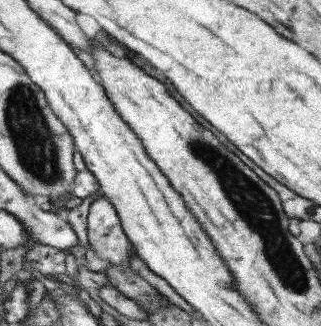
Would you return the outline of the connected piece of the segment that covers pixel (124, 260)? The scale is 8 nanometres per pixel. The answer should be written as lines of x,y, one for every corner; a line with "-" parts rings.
97,189
97,199
89,205
87,213
87,239
95,251
95,257
109,261
111,265
125,271
129,267
129,255
135,253
133,243
127,239
115,207

